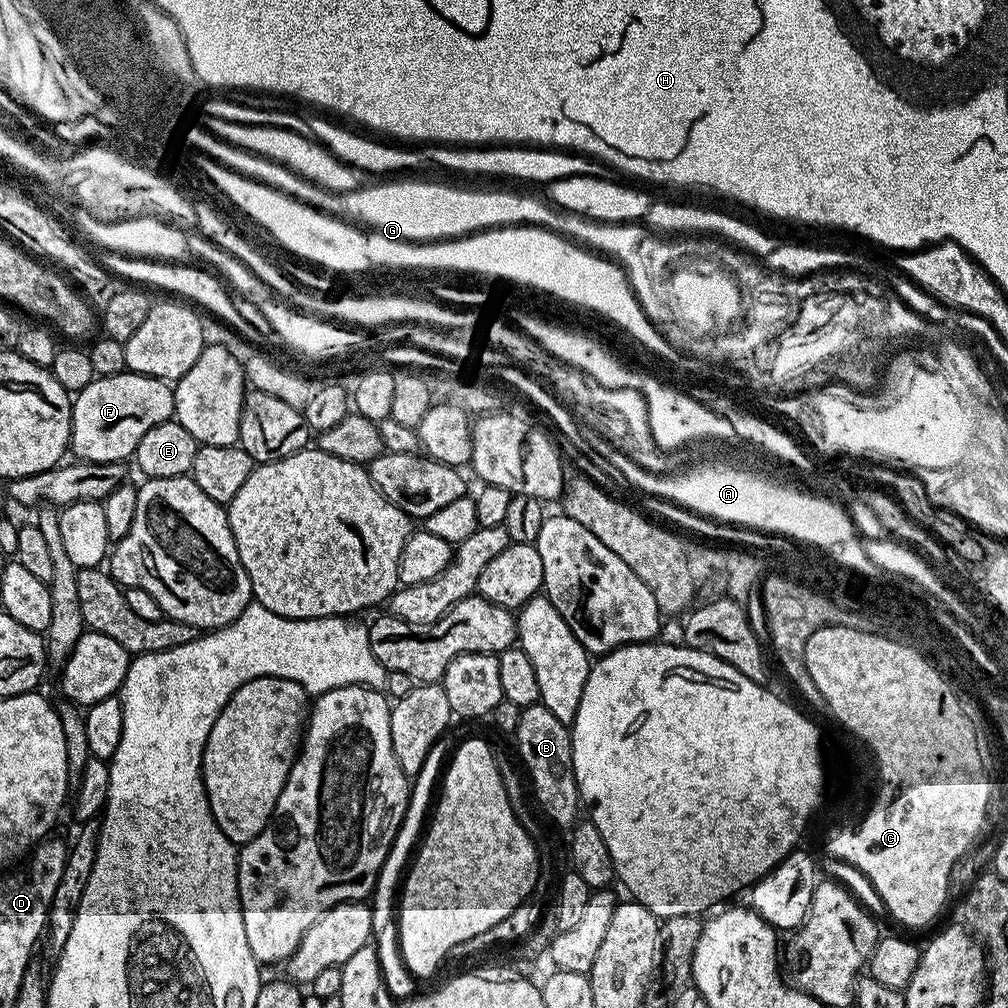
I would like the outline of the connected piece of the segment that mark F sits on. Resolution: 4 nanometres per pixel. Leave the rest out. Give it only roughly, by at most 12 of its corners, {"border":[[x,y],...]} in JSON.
{"border":[[97,376],[72,401],[77,461],[124,462],[173,419],[165,381]]}

